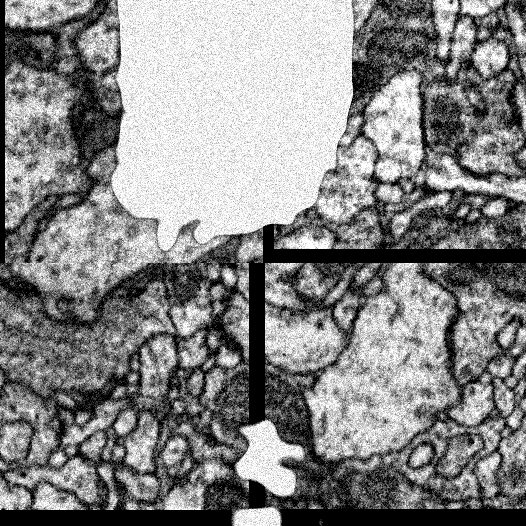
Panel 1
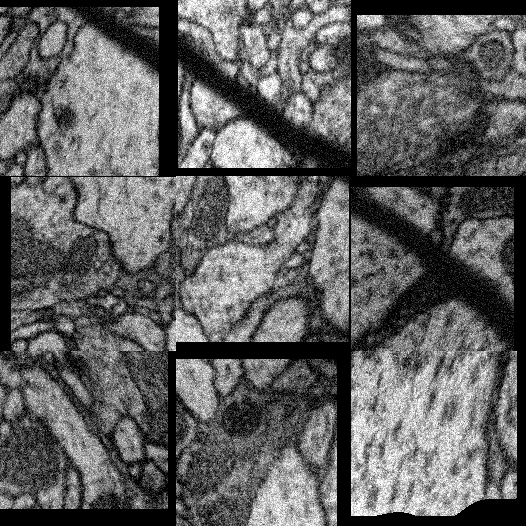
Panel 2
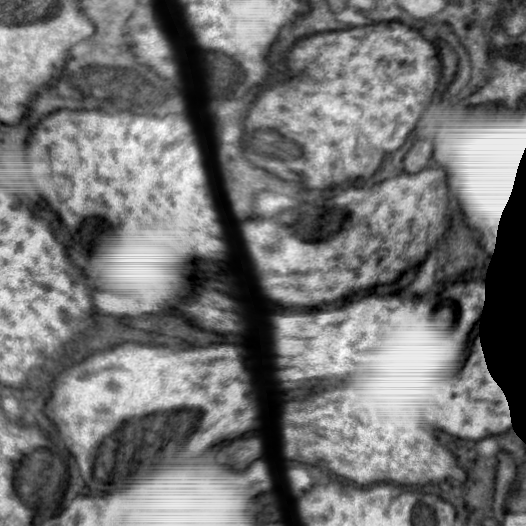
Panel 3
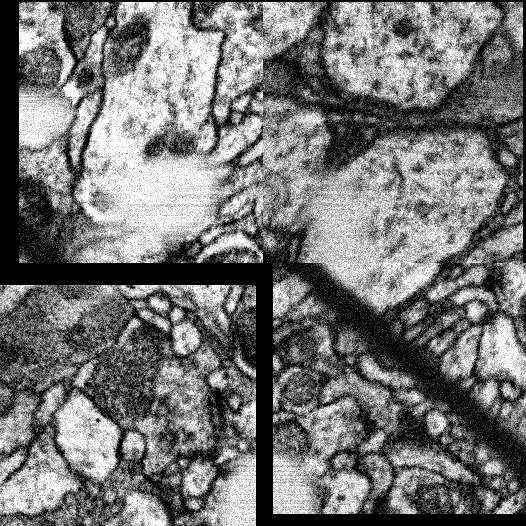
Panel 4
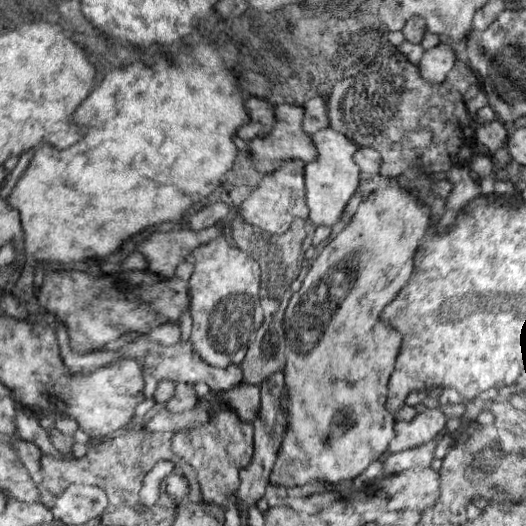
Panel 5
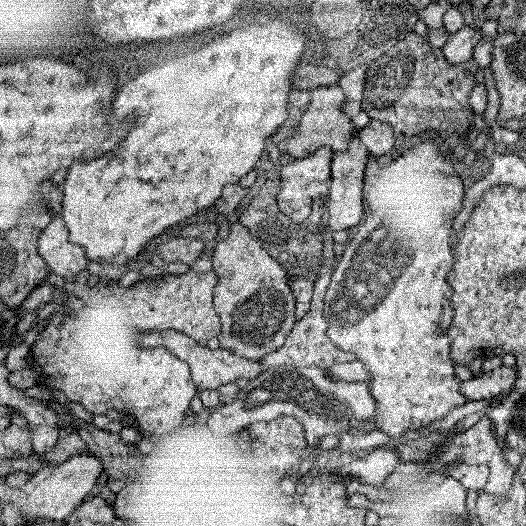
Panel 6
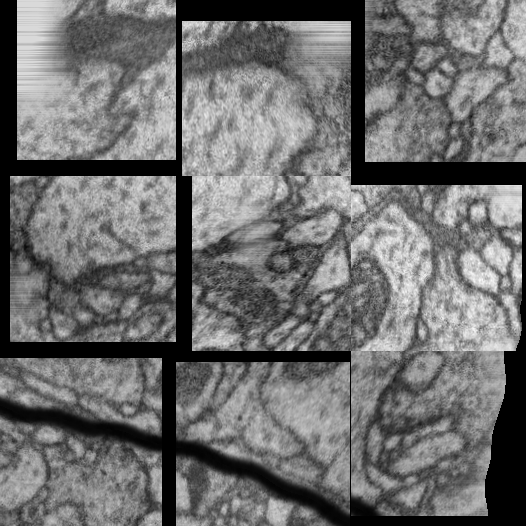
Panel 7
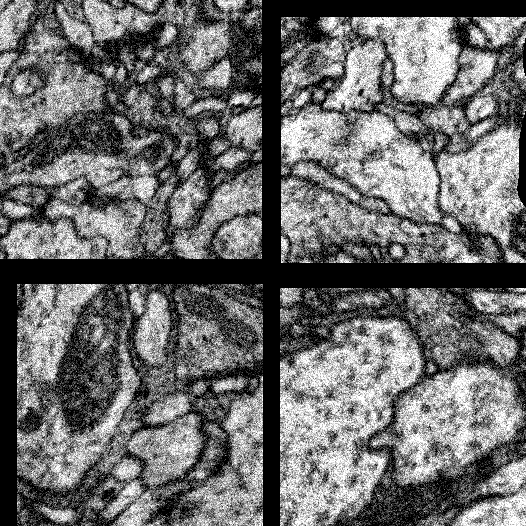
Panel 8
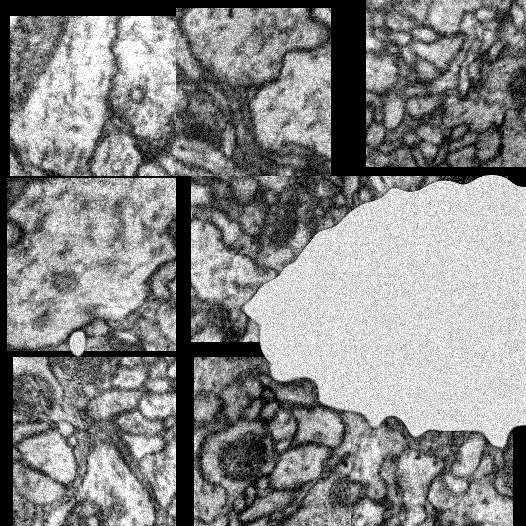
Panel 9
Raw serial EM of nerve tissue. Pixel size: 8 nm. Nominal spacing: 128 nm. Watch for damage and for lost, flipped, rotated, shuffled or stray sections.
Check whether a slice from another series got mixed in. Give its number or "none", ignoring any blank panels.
3

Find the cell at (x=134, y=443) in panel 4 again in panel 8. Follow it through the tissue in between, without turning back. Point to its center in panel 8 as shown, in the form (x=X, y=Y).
(x=126, y=469)

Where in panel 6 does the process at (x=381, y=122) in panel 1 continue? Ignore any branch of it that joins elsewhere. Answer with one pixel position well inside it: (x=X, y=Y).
(x=346, y=208)

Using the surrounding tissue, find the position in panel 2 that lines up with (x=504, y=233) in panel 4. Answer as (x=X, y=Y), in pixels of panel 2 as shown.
(x=285, y=249)

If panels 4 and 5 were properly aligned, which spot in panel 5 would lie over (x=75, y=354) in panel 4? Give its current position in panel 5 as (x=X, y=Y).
(x=321, y=81)

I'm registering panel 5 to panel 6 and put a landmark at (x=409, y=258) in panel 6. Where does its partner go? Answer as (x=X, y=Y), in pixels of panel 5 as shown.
(x=369, y=275)

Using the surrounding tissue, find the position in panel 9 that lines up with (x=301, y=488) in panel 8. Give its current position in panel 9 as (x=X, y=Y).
(x=90, y=222)

